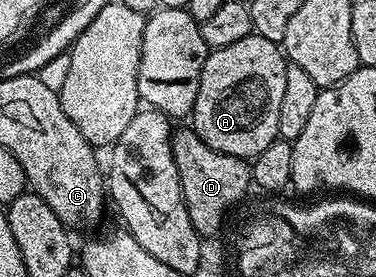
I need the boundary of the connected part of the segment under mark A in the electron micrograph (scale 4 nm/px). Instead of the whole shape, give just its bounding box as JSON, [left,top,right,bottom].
[192,35,288,161]

